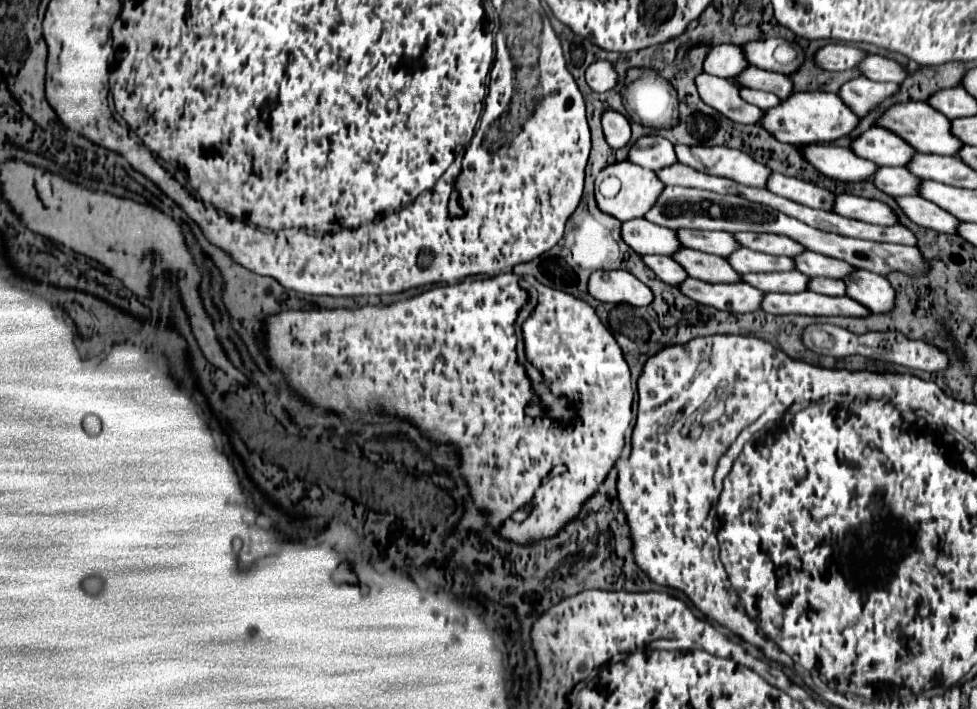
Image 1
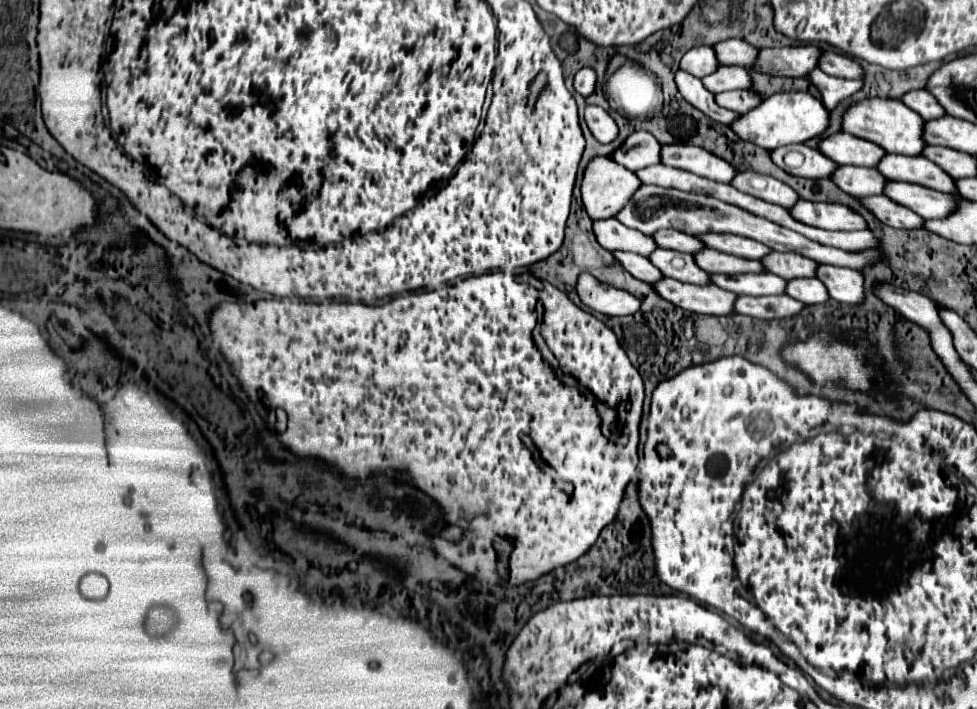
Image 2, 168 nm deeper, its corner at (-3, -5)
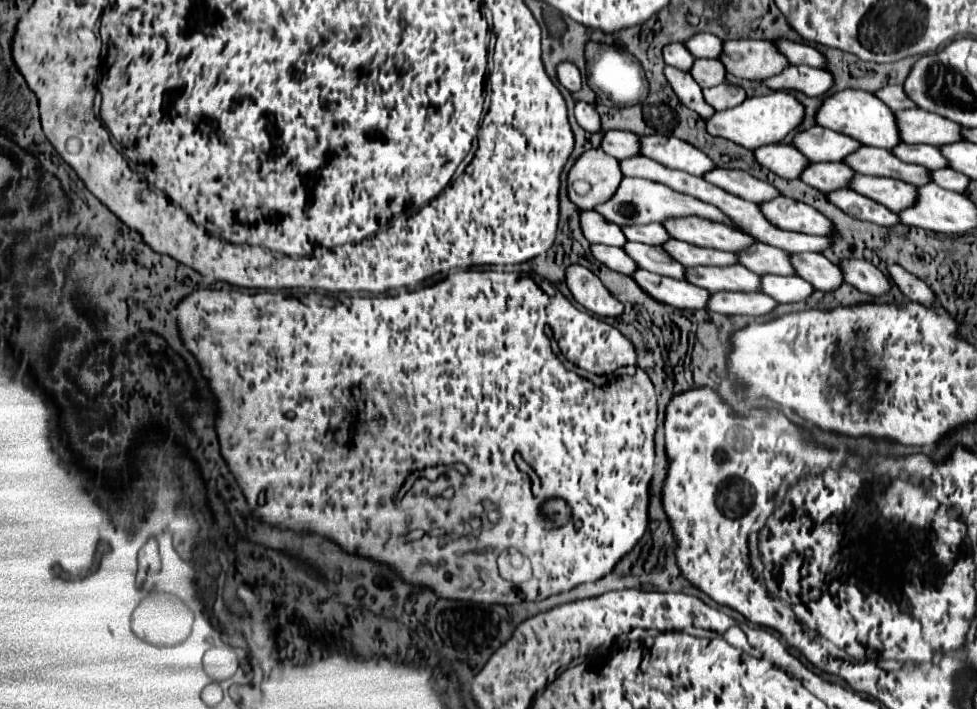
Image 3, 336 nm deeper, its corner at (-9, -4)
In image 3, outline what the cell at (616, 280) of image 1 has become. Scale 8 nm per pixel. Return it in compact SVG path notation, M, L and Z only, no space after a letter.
M575 264L567 268L567 286L573 298L597 316L619 316L625 310L625 306L585 266Z

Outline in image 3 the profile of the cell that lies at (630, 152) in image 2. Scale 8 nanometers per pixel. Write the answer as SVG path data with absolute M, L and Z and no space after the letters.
M611 130L605 134L601 142L601 150L609 156L615 156L617 160L641 156L641 138L633 132L623 130Z

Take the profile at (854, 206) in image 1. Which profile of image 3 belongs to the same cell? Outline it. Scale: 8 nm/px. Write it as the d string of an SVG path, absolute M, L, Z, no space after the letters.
M779 196L773 202L763 202L761 208L765 210L765 218L783 230L801 230L805 234L835 234L835 224L821 214L817 208Z

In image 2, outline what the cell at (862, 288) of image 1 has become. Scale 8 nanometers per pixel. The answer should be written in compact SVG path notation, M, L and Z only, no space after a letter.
M817 265L815 277L825 283L831 299L847 305L857 305L863 301L863 275L859 271L851 271L847 267Z

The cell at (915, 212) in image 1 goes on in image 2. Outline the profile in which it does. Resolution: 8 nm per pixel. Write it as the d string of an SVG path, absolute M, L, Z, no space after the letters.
M885 195L859 197L859 203L863 203L863 207L869 209L873 217L877 217L881 223L889 227L895 227L895 229L921 229L923 227L923 219L917 213L893 203Z

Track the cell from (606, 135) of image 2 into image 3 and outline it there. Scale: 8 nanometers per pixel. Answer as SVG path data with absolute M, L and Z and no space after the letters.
M577 102L575 118L587 132L601 132L601 116L597 110L587 102Z

